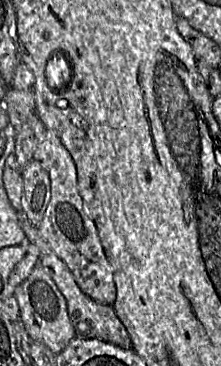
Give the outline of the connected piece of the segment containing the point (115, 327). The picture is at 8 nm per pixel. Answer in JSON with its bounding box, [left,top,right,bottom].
[17,210,132,349]

